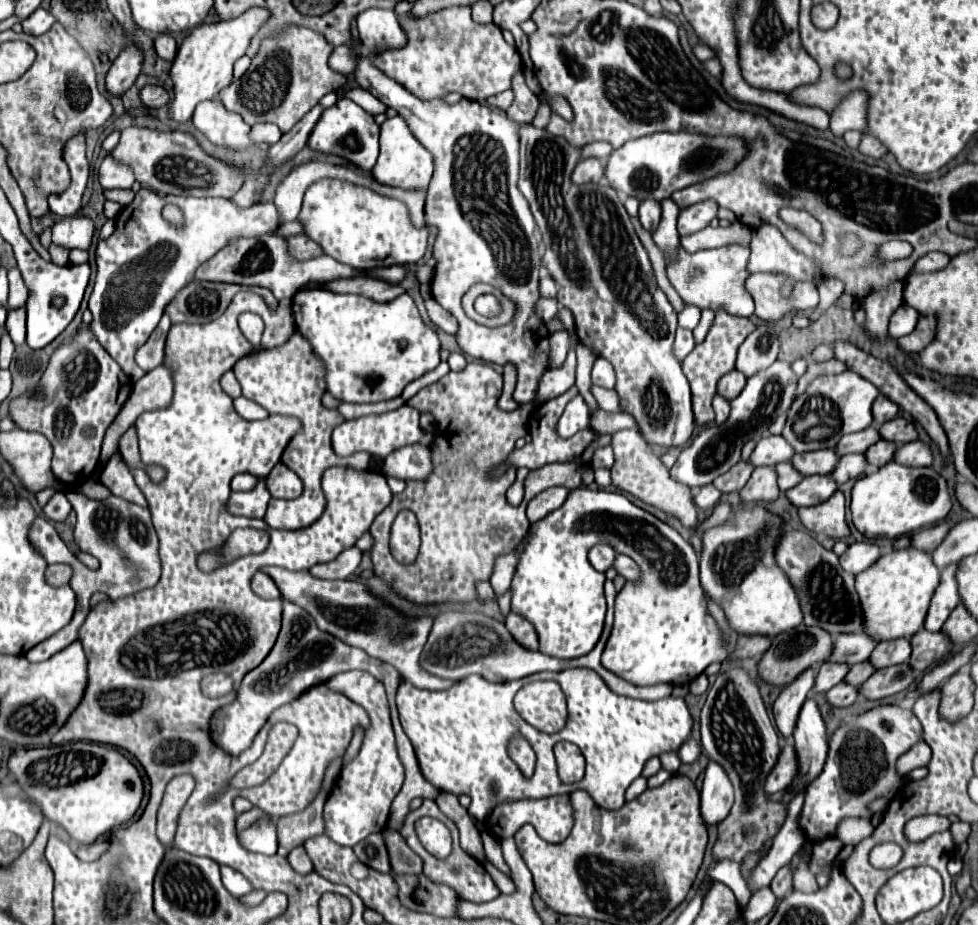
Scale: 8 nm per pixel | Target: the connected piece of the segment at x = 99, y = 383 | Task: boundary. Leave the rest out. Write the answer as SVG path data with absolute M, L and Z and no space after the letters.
M78 330L72 342L60 346L40 380L46 398L34 400L26 394L10 404L10 416L22 430L44 434L52 448L52 472L64 484L82 484L98 468L100 444L106 428L114 422L132 392L132 380L118 368L116 360L94 340L90 332Z

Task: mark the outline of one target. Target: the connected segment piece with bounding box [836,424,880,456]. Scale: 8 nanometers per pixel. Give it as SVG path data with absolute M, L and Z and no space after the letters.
M872 424L870 428L862 430L862 432L854 432L854 434L846 434L842 436L842 440L836 446L836 454L844 456L844 454L864 454L872 444L876 444L880 440L880 432L878 428Z

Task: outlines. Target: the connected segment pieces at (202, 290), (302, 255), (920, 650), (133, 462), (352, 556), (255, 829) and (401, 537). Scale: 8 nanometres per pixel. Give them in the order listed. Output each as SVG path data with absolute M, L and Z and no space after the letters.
M190 282L166 306L166 314L170 316L172 324L210 322L228 308L232 296L240 290L252 290L252 288L244 288L238 284Z
M298 234L298 236L288 236L288 250L296 260L312 260L322 256L322 248L310 240L306 234Z
M920 630L910 638L910 642L912 642L910 666L918 674L932 668L934 662L940 664L942 660L946 660L952 650L952 640L948 636L944 636L944 632Z
M134 426L130 427L121 437L119 451L131 468L141 468L143 465L140 460L138 437Z
M352 546L348 550L344 550L334 562L330 564L318 564L310 570L310 574L314 574L316 578L326 578L326 580L338 580L338 578L350 578L356 568L360 566L362 560L362 552Z
M266 816L256 820L250 828L240 832L240 842L246 850L274 856L278 850L278 836L276 836L276 820Z
M400 512L399 522L394 522L390 536L390 551L398 562L412 562L420 548L418 521L412 512Z

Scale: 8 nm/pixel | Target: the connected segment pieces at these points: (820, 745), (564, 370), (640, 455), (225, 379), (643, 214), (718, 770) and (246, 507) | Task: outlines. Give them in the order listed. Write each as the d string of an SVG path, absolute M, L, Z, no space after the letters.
M810 696L802 706L802 712L798 716L798 724L794 730L794 746L798 752L800 772L798 772L798 778L790 784L790 788L796 792L802 792L806 784L810 784L822 772L826 754L828 754L826 724L822 720L822 714L814 696Z
M570 348L564 366L558 368L558 370L548 370L542 376L542 382L540 382L542 390L538 392L536 400L542 404L542 402L546 402L546 400L550 400L554 396L564 394L574 384L574 368L576 368L576 354L574 354L574 348Z
M618 430L612 434L612 448L614 448L614 456L616 462L612 466L612 484L616 488L620 488L622 492L628 492L636 498L640 498L642 502L656 506L658 510L672 514L674 518L678 518L682 522L682 526L690 532L690 544L692 548L702 554L702 534L698 534L698 516L696 516L696 506L692 502L692 490L686 488L686 484L678 484L678 480L674 480L670 476L670 470L662 464L660 456L654 454L654 450L646 444L646 440L642 438L642 434L638 430Z
M226 372L226 374L220 378L220 384L222 384L222 390L224 390L230 398L236 399L240 396L240 384L238 384L238 380L234 378L234 372Z
M644 200L640 202L640 222L646 230L654 230L660 222L660 216L662 216L662 210L660 210L660 202L658 200Z
M710 760L706 774L704 774L704 786L700 792L700 810L706 824L718 824L722 818L728 816L732 808L734 792L730 778L726 776L726 770Z
M258 478L258 484L250 492L232 492L228 510L238 516L248 518L264 518L266 506L270 502L270 492L266 488L266 478Z

